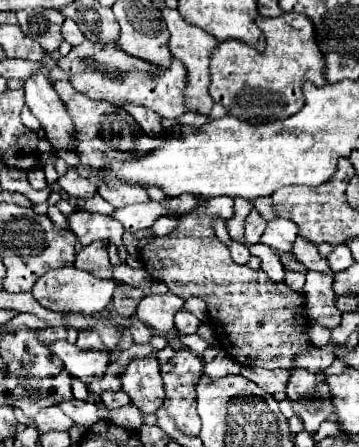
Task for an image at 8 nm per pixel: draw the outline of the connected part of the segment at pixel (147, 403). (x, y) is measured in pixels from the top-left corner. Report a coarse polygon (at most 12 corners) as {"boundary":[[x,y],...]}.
{"boundary":[[157,358],[131,360],[121,376],[143,414],[163,406]]}

